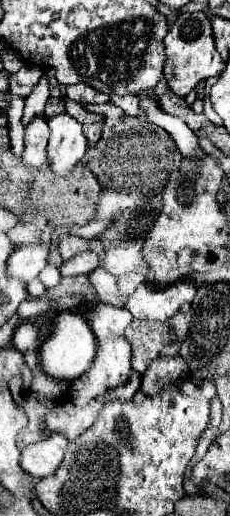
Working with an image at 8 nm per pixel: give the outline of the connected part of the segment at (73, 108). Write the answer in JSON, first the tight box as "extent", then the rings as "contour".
{"extent":[64,99,102,123],"contour":[[[64,99],[64,107],[66,107],[66,111],[68,111],[72,117],[76,117],[80,123],[94,123],[94,121],[102,119],[102,115],[90,113],[90,111],[86,111],[82,105],[78,105],[76,101],[70,101],[70,99]]]}

